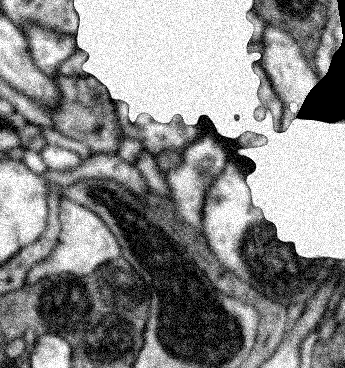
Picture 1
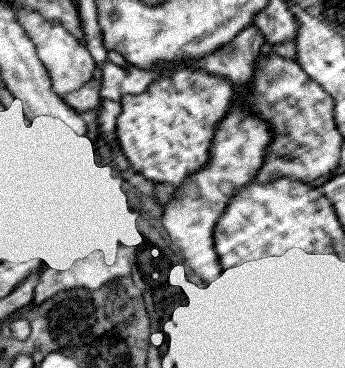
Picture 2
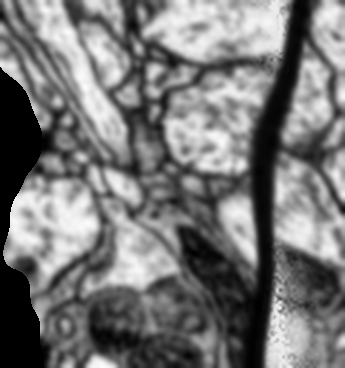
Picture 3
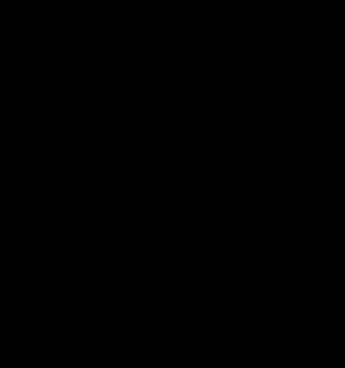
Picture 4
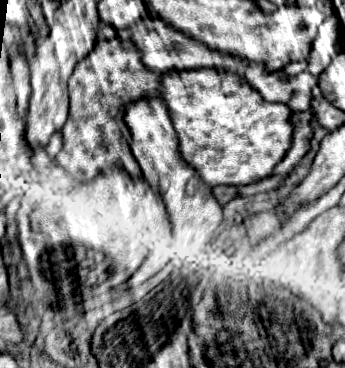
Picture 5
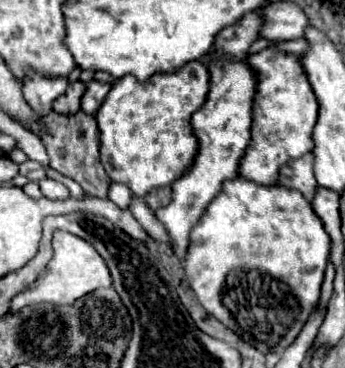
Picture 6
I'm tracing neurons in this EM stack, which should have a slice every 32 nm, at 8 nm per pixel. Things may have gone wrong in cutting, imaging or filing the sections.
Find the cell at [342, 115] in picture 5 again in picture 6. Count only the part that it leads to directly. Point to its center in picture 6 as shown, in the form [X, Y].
[71, 102]

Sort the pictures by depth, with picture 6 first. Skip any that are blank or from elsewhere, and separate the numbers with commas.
6, 1, 3, 2, 5

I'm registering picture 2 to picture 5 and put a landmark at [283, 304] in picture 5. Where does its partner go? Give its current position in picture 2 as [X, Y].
[76, 297]

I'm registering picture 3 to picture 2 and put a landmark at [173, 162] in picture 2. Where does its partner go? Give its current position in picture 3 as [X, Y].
[233, 155]

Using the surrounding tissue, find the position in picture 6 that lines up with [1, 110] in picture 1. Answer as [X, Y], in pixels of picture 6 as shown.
[0, 143]

